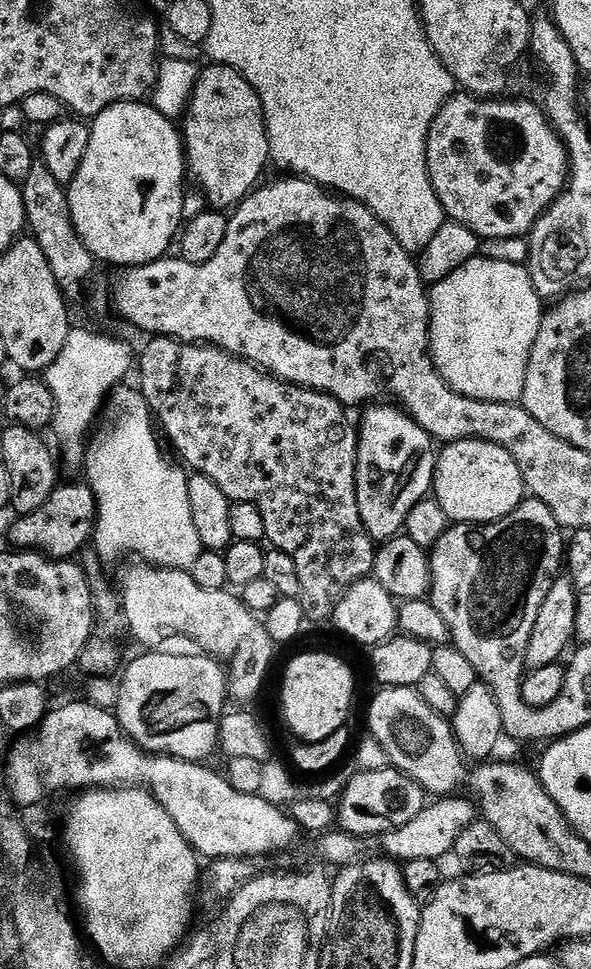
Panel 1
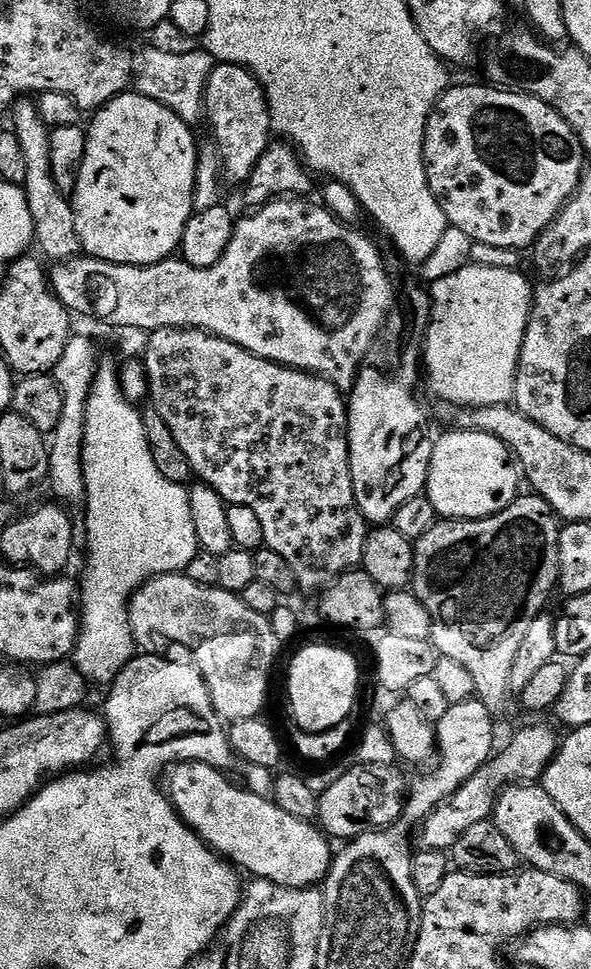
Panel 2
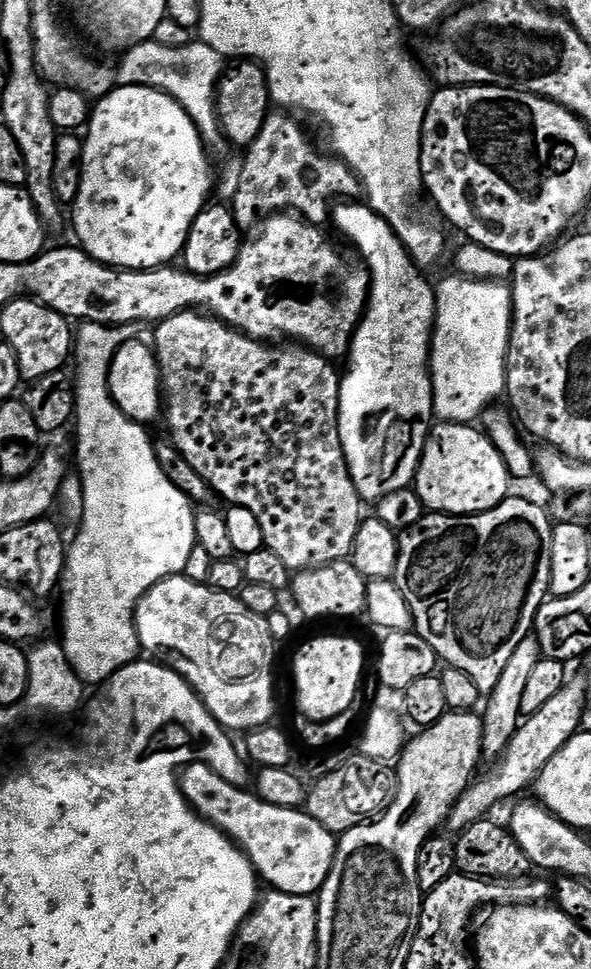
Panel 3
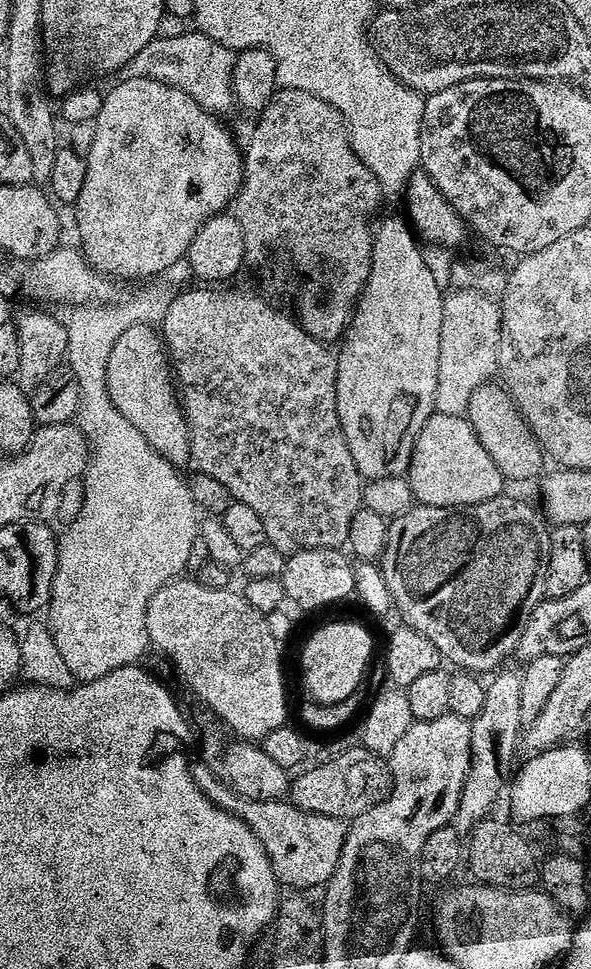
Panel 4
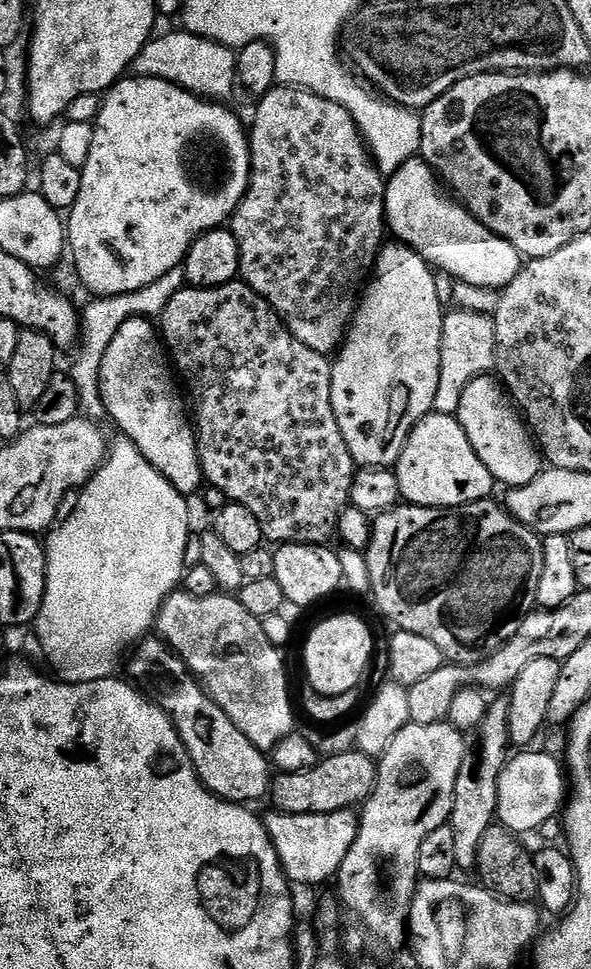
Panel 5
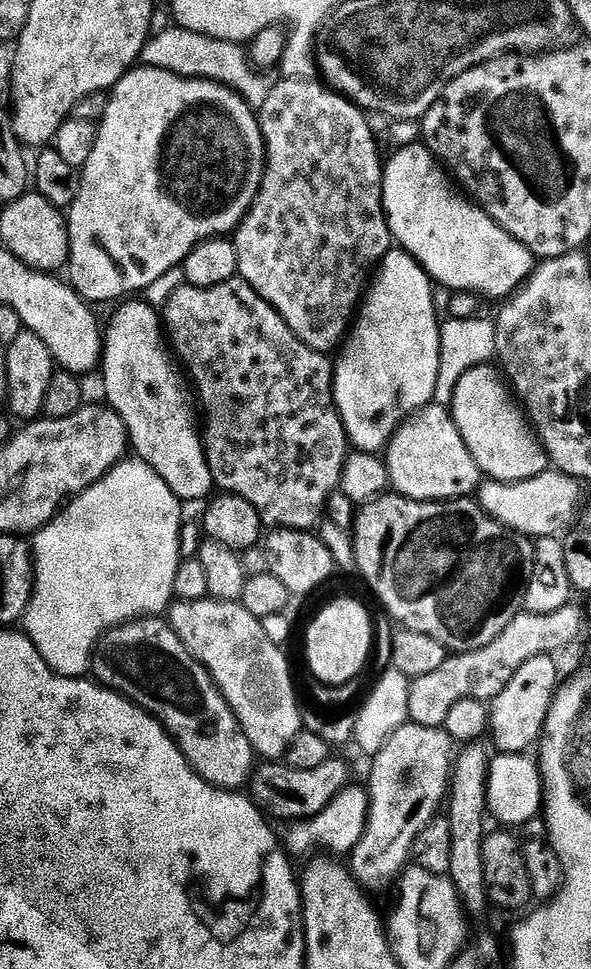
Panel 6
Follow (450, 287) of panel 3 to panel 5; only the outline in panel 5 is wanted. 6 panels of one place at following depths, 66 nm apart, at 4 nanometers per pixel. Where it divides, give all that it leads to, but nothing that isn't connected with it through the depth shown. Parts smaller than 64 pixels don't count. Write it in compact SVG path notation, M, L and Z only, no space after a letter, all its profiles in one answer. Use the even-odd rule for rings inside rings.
M460 310L447 313L443 324L441 344L441 370L433 409L440 413L455 415L461 401L462 390L476 376L485 375L495 367L496 330L495 321L476 312Z

